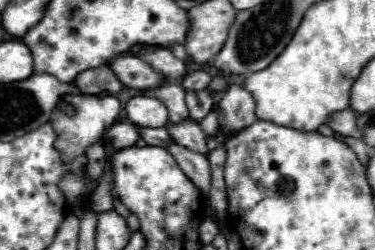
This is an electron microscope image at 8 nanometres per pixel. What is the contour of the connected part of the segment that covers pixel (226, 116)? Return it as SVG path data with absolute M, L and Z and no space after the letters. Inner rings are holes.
M236 84L228 86L228 90L222 94L218 102L218 122L220 122L220 132L216 134L218 144L224 144L228 136L256 122L256 106L250 92Z

